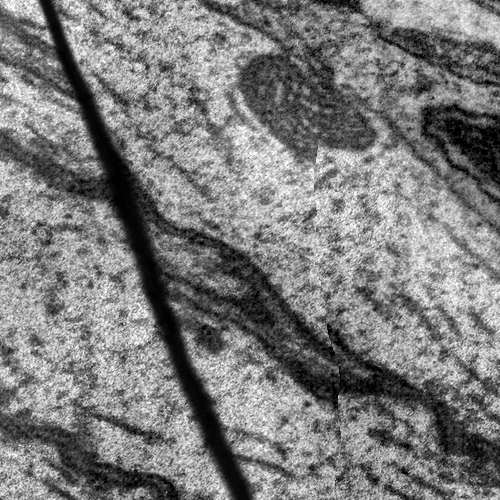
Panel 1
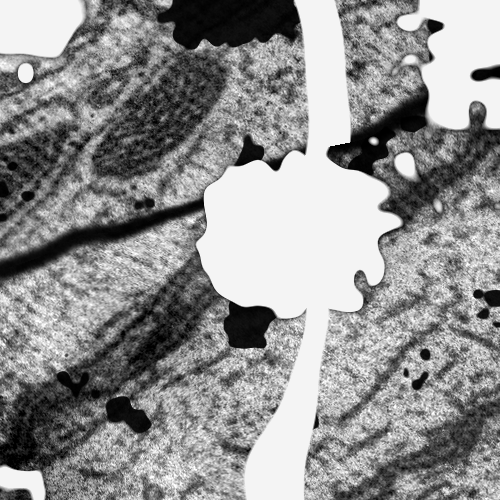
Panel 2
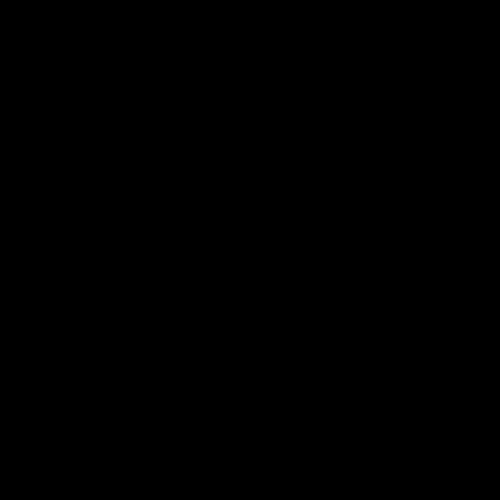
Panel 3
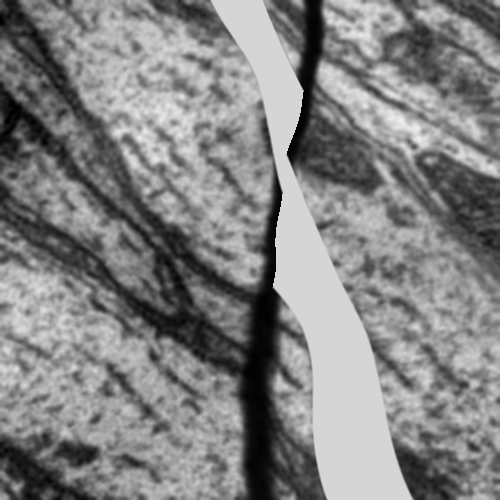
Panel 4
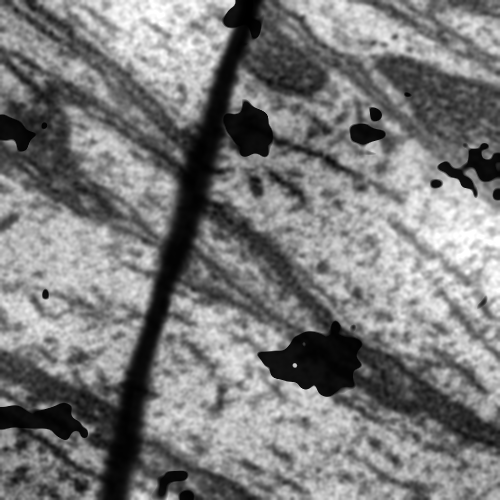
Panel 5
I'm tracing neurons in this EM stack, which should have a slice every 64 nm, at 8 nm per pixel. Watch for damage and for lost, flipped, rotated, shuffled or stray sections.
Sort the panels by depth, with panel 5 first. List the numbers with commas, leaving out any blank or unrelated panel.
5, 4, 2, 1

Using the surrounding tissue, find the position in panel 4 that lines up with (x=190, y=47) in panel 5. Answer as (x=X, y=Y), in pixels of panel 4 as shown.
(x=183, y=124)

